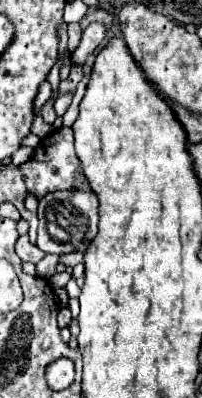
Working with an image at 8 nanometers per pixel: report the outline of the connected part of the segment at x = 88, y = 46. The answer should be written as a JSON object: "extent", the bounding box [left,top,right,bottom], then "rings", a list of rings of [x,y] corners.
{"extent":[71,23,105,65],"rings":[[[91,23],[91,25],[83,31],[83,39],[81,39],[77,51],[71,55],[71,63],[79,63],[79,65],[85,63],[85,57],[99,47],[99,43],[103,41],[103,37],[105,37],[105,27],[103,27],[103,23]]]}

